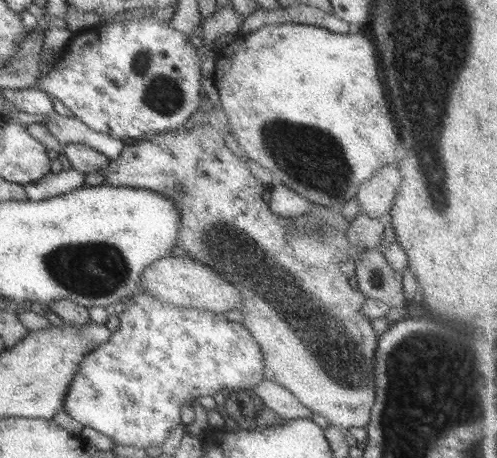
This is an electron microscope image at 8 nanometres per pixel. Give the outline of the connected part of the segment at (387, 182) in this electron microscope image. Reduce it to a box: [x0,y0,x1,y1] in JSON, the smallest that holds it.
[356,163,400,220]

